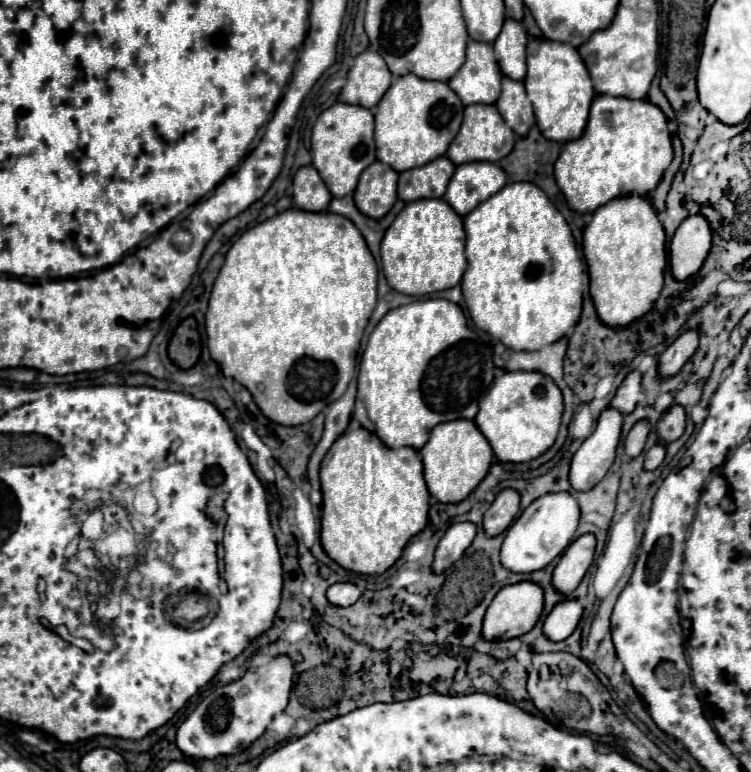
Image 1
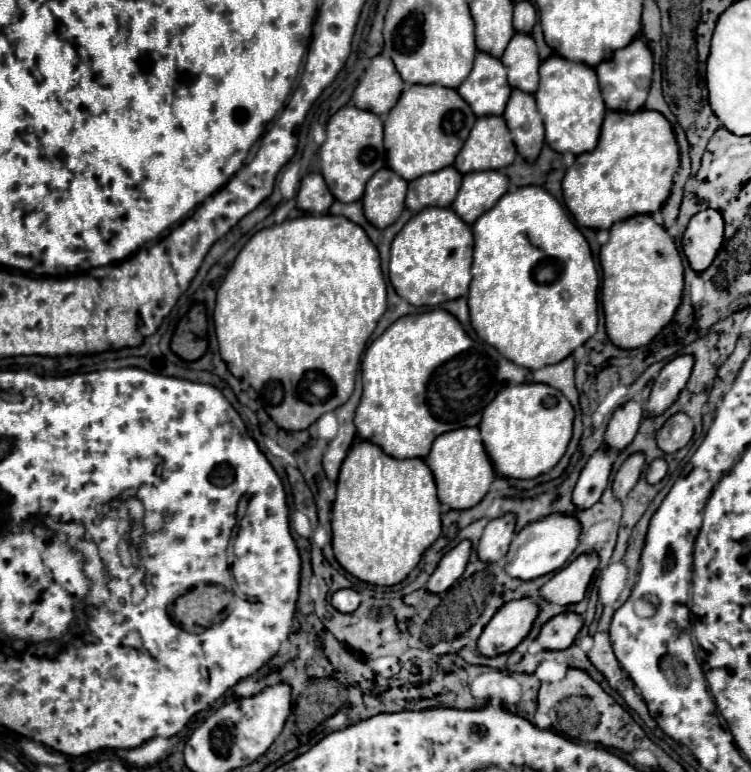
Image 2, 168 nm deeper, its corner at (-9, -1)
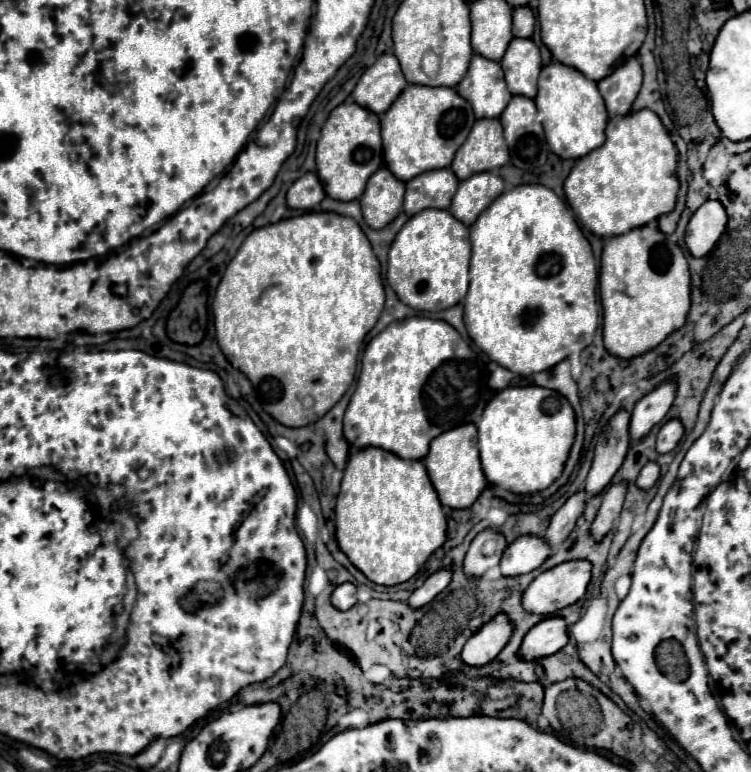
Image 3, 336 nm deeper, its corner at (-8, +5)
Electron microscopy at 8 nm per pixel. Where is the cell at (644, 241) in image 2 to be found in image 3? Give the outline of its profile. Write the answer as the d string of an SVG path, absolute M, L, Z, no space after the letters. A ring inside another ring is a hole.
M654 225L606 239L600 261L604 345L622 359L642 355L680 329L690 309L690 273L682 249Z

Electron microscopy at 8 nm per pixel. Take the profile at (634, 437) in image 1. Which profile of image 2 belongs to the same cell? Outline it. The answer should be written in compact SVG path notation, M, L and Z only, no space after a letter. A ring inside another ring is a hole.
M635 453L631 455L623 465L621 469L617 471L615 479L613 479L613 497L615 499L625 499L629 495L629 491L635 487L637 479L641 477L641 471L643 471L643 465L645 465L645 459L641 457L641 453Z

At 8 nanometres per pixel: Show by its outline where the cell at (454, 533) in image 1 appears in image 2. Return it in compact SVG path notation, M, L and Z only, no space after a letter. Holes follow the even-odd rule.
M463 541L455 549L451 549L441 559L435 573L429 577L425 589L429 593L443 593L445 589L449 589L461 577L461 573L465 571L465 565L469 561L469 553L471 553L471 543L469 541Z

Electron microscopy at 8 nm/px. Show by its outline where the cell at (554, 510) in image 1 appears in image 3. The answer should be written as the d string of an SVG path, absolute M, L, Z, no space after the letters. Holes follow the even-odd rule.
M522 535L506 547L506 557L500 561L502 575L514 577L538 569L552 553L552 547L544 543L540 535Z

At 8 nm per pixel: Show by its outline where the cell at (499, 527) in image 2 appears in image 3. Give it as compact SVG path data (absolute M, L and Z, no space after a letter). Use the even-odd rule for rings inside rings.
M494 529L480 531L474 541L470 543L470 549L464 559L464 571L466 575L480 577L488 569L496 567L502 559L502 553L506 549L506 537Z

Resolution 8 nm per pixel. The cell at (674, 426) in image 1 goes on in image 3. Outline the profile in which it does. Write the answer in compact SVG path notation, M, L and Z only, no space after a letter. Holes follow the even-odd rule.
M670 419L666 421L656 437L656 451L658 453L670 453L682 439L684 435L684 425L680 419Z

